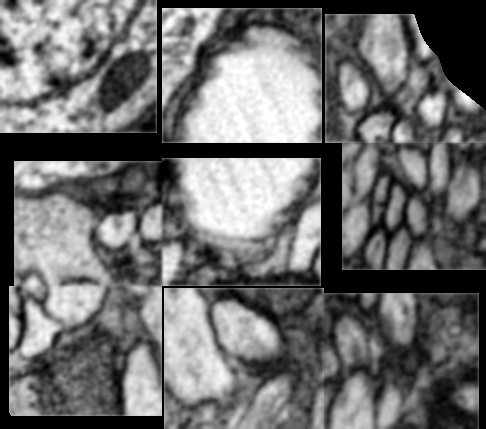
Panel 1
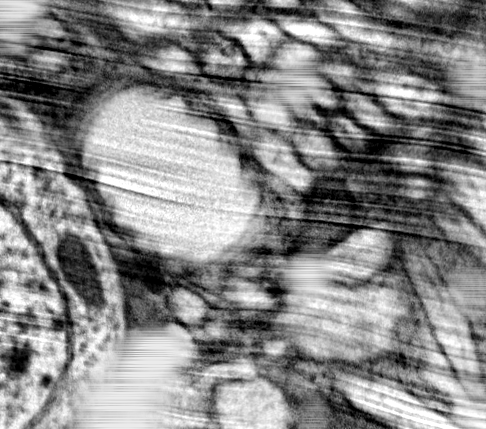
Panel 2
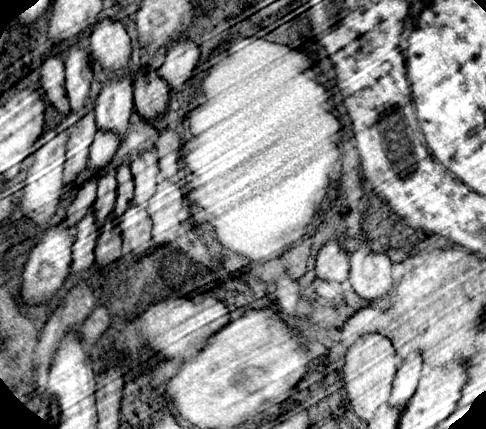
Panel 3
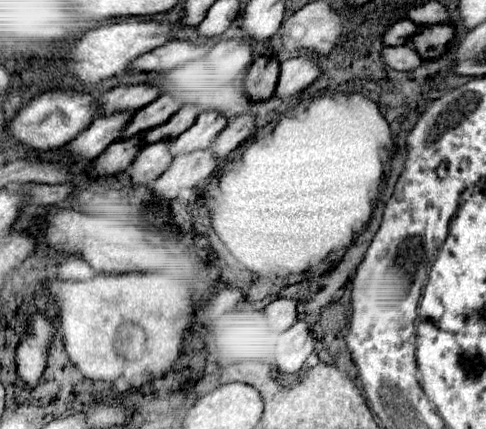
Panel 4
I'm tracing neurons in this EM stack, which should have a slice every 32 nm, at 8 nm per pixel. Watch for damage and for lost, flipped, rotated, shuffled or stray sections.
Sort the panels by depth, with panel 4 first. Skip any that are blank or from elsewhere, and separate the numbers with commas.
4, 3, 2, 1

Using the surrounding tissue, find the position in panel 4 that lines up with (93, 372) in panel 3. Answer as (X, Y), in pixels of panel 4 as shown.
(18, 221)

